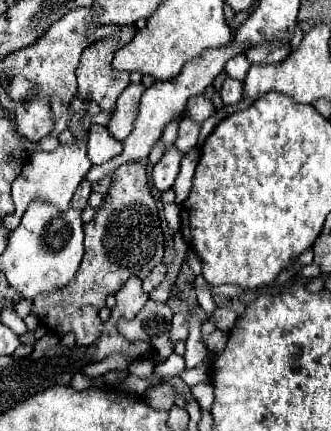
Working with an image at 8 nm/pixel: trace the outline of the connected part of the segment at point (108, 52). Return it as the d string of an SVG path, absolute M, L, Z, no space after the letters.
M123 27L121 33L117 33L115 37L107 37L107 39L101 39L101 41L95 41L91 47L87 47L87 51L83 51L81 55L81 61L79 61L79 67L77 67L77 97L81 99L93 99L97 101L97 105L103 109L103 111L113 111L115 109L115 101L119 97L119 93L129 85L129 73L125 71L115 71L111 67L111 59L115 55L115 51L119 47L123 47L125 43L131 41L131 37L135 35L135 27Z

